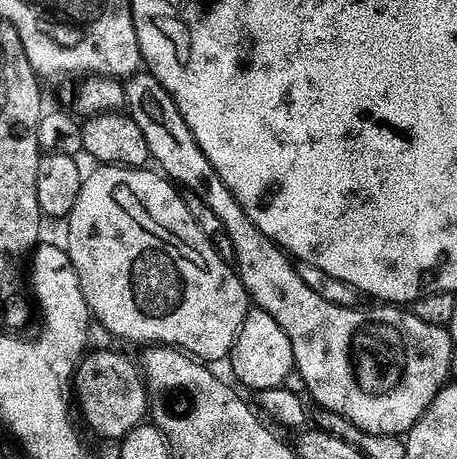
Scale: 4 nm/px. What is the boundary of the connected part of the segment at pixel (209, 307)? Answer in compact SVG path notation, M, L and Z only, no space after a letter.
M105 167L93 175L89 174L84 181L84 188L80 190L78 201L74 205L72 214L66 220L68 226L68 244L66 250L72 258L72 267L76 276L80 278L80 288L84 294L84 300L88 302L89 312L96 315L104 322L104 327L112 335L120 339L129 339L132 343L144 343L143 345L163 345L175 347L197 360L208 365L216 365L219 359L227 360L232 354L236 340L240 337L240 331L244 327L244 319L250 310L248 290L244 288L239 274L229 264L224 263L218 255L214 245L207 239L206 234L198 227L190 215L190 210L184 204L184 196L163 174L155 175L152 169L133 169L130 167Z

